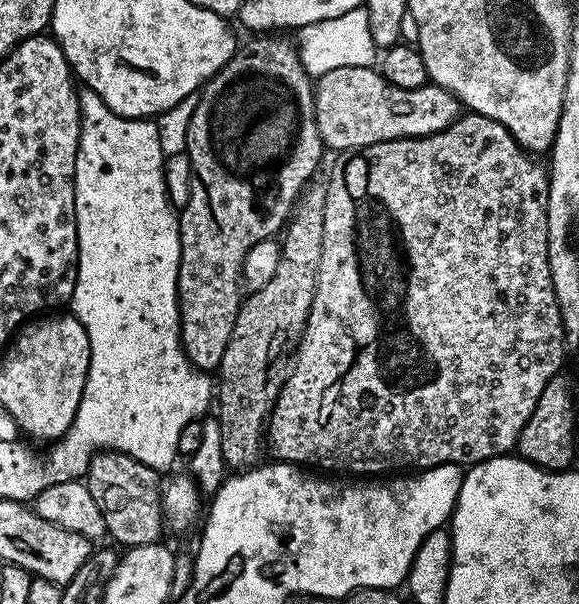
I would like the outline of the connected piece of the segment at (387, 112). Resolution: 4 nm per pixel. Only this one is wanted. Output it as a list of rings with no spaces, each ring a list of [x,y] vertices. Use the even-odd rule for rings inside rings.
[[[365,65],[364,67],[336,67],[336,71],[328,71],[323,77],[317,78],[314,87],[314,110],[316,111],[316,127],[320,131],[320,139],[322,140],[323,146],[325,146],[327,150],[346,149],[342,151],[353,151],[366,148],[369,145],[375,145],[381,141],[404,139],[405,137],[427,137],[433,133],[444,131],[460,115],[460,102],[450,90],[441,89],[440,86],[433,83],[427,83],[415,89],[396,87],[392,83],[388,83],[388,79],[383,77],[377,68]]]

